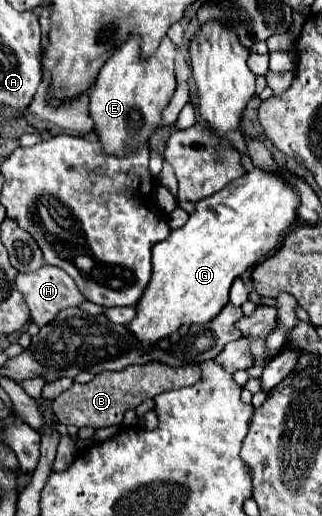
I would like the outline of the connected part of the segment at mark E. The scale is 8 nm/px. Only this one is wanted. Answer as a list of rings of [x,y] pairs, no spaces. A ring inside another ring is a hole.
[[[133,37],[125,45],[117,47],[113,57],[101,67],[93,91],[89,93],[89,115],[95,123],[93,133],[97,135],[105,155],[125,157],[129,151],[147,143],[155,127],[161,123],[161,113],[169,105],[175,93],[175,59],[177,47],[163,37],[159,49],[149,59],[139,57],[139,39]]]

